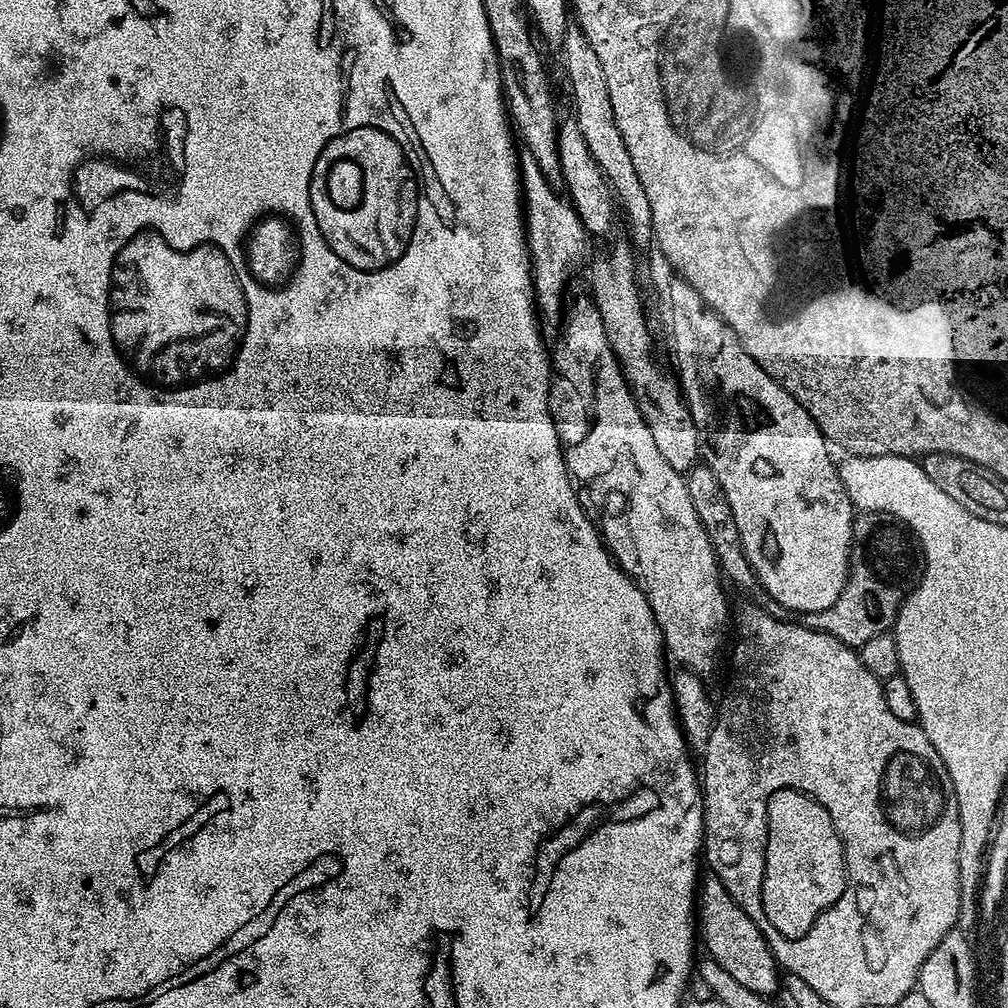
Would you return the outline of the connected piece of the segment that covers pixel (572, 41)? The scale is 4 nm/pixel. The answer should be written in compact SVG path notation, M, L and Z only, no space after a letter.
M569 21L564 37L560 41L564 52L566 76L570 82L572 102L574 104L574 119L578 122L579 130L589 147L591 156L599 164L611 191L617 198L626 214L628 226L627 239L635 250L652 248L655 236L653 234L653 219L650 213L650 202L646 198L638 174L634 169L634 162L630 161L629 151L622 141L622 136L614 122L613 106L609 102L609 91L606 87L605 71L602 70L598 56L594 54L593 47L586 41L586 36L576 21Z

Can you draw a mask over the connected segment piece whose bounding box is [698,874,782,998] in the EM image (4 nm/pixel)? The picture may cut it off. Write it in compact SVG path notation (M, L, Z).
M717 876L703 877L698 888L698 932L702 944L708 947L707 955L727 970L734 977L734 982L742 982L746 990L754 990L759 996L771 997L771 992L781 991L782 972L775 956L768 946L768 941L760 933L760 928L748 917L746 910L730 898L726 886Z

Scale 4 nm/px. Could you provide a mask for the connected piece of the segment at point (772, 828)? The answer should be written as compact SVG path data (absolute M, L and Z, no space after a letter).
M783 788L770 796L764 830L763 912L783 937L797 940L845 892L848 874L844 843L829 811L811 796L793 788Z

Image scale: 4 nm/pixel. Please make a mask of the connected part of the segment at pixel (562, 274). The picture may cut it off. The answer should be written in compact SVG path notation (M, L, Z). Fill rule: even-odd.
M527 150L521 151L518 163L524 213L524 239L528 241L528 263L532 269L532 295L543 335L552 338L559 333L566 315L564 291L568 288L572 267L583 258L584 243L589 243L590 237L571 203L561 193L560 197L554 185L542 174L542 170L538 170L534 154Z

